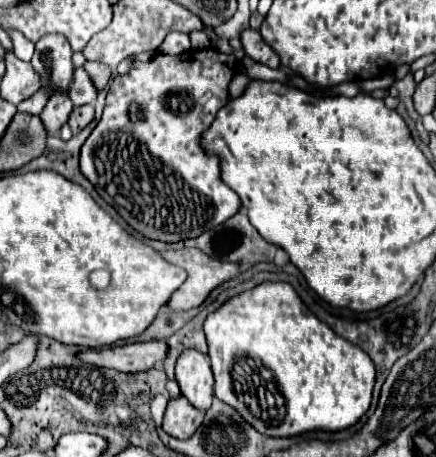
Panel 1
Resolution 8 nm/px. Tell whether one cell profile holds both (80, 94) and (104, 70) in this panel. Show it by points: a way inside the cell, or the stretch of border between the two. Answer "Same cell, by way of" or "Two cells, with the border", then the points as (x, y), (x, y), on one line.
Two cells, with the border (83, 67), (86, 70), (86, 73), (88, 73), (88, 75), (90, 76), (90, 79), (93, 81), (94, 87), (96, 87), (96, 89), (99, 91)

